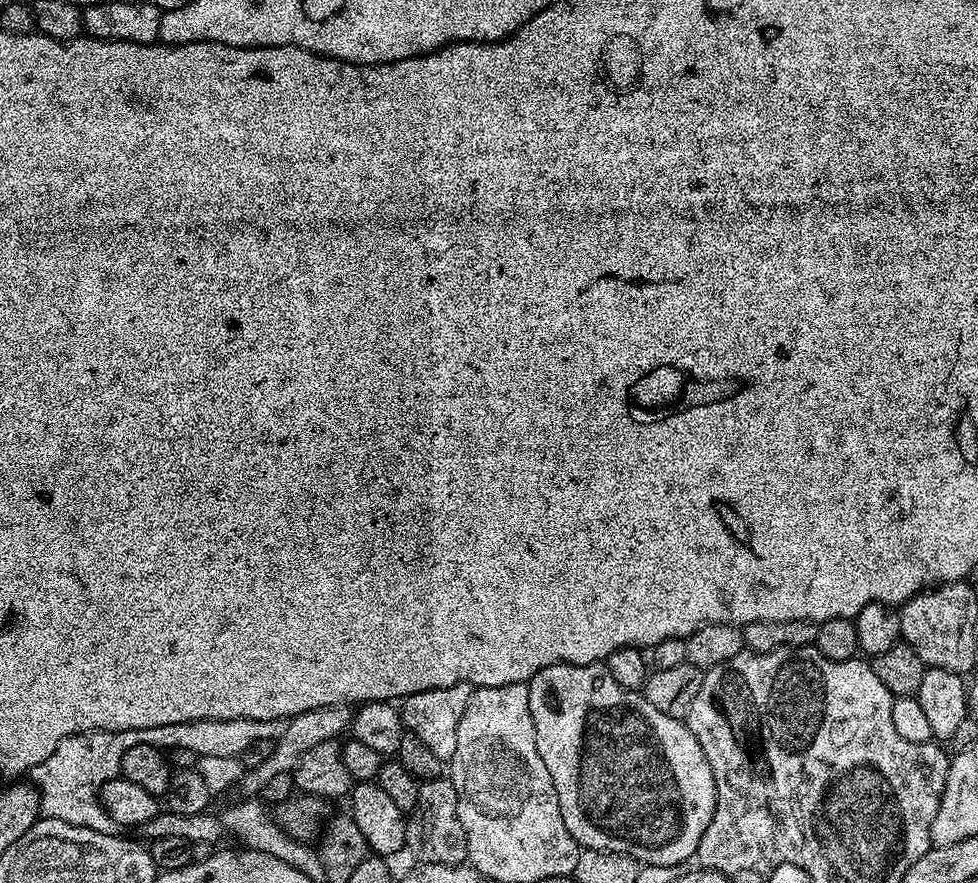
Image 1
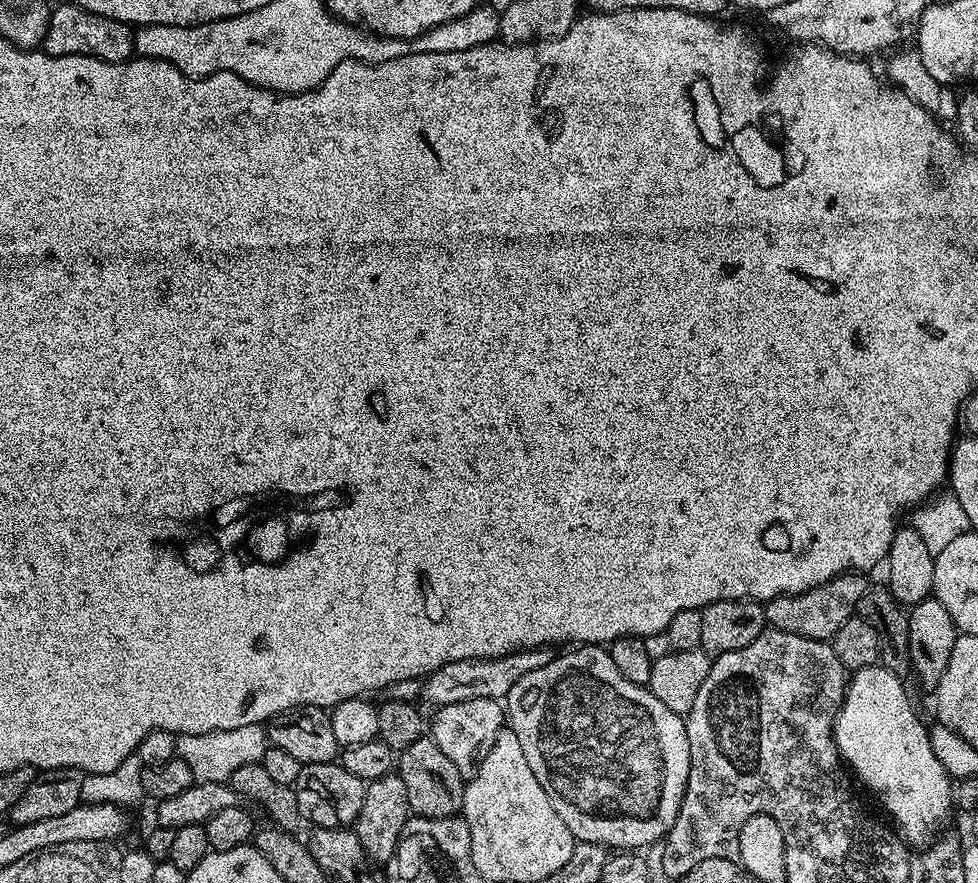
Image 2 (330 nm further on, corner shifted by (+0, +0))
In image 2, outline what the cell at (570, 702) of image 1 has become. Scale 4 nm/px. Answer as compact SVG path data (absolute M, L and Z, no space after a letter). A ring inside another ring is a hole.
M576 646L565 656L553 655L546 666L538 666L538 670L530 670L526 678L518 678L506 697L506 716L510 726L518 734L522 742L522 754L526 754L526 762L530 762L530 770L534 770L534 778L542 782L542 790L554 802L554 810L558 810L558 818L566 822L570 834L577 841L585 844L601 844L606 850L644 850L656 841L663 841L680 813L684 791L690 778L690 742L685 717L674 714L674 710L666 710L658 698L649 692L647 687L634 682L626 682L622 678L618 666L610 658L610 654L600 646Z

